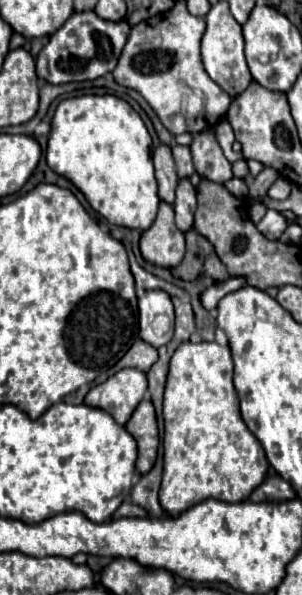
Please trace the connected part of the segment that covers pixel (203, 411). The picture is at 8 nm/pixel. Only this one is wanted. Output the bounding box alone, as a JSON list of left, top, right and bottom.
[159,342,269,518]

